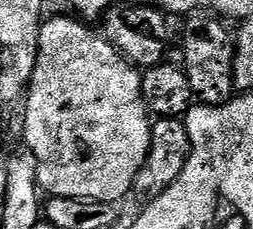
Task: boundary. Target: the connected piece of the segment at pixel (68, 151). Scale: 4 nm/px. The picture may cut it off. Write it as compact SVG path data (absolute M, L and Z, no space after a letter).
M48 17L39 28L39 55L35 71L31 77L30 87L25 95L27 111L23 114L23 138L27 141L26 149L31 151L36 157L38 170L38 185L51 196L69 196L70 198L88 198L94 202L118 203L118 198L123 198L126 194L132 193L135 177L147 159L149 144L151 143L151 123L149 111L143 103L143 93L141 92L142 73L132 66L126 58L120 54L119 49L110 42L94 25L80 20L78 17L71 18L51 18Z

